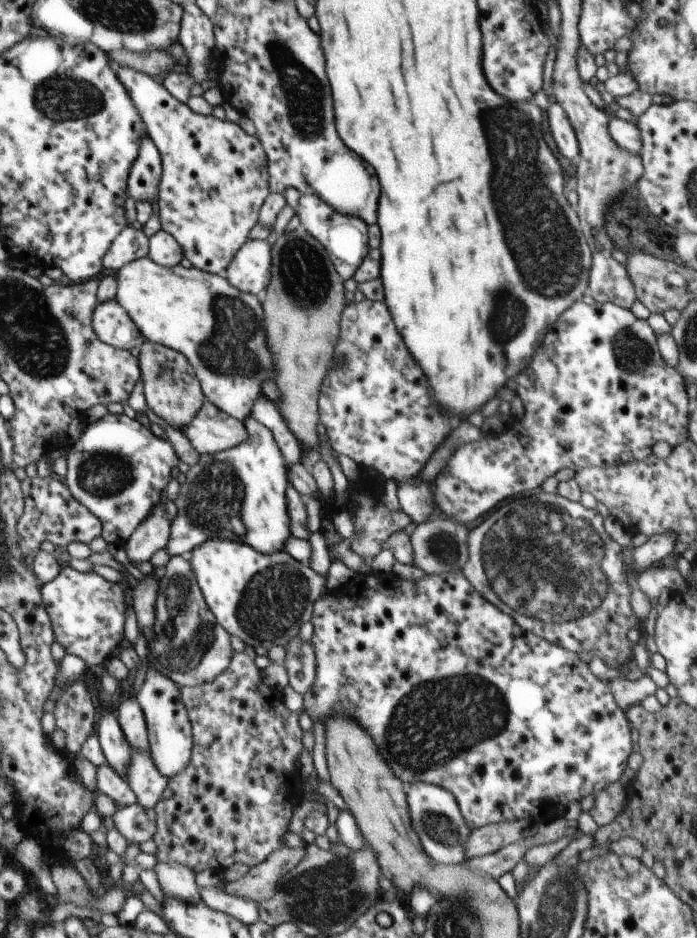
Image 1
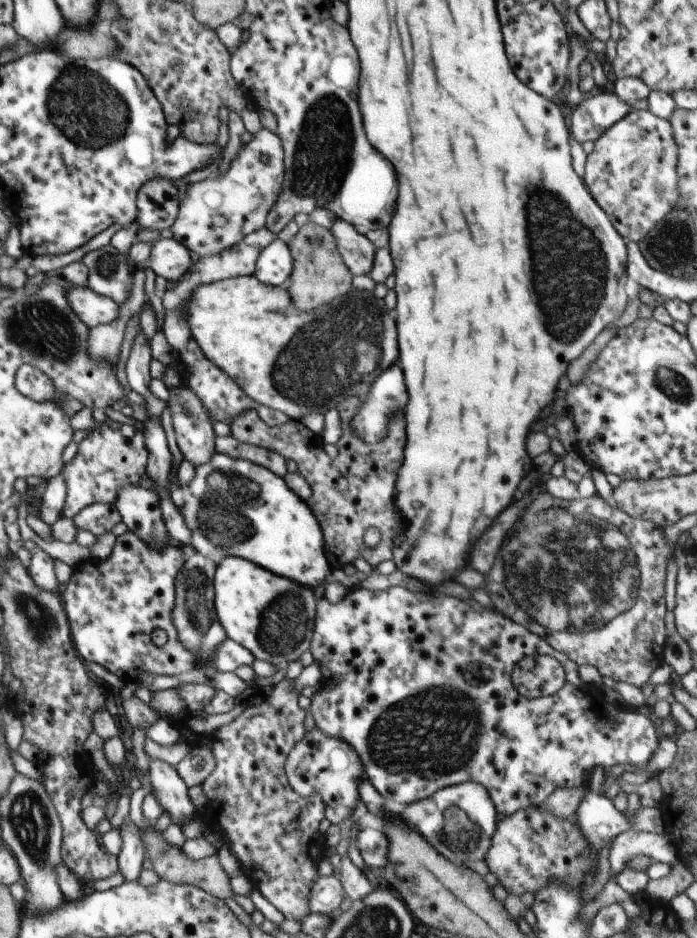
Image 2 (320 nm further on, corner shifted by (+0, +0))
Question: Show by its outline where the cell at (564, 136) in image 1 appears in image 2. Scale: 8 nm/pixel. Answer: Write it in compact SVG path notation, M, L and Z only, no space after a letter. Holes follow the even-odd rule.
M598 89L590 96L585 96L581 104L572 112L570 116L570 134L576 137L580 144L586 140L598 140L603 132L606 132L613 124L616 124L622 117L625 117L630 111L633 111L631 105L612 92L610 89Z

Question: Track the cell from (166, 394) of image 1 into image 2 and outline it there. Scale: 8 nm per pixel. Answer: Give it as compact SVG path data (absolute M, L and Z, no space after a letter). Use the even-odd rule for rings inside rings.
M181 387L170 390L170 402L173 428L176 435L177 447L175 451L182 458L190 461L194 468L210 462L216 453L214 446L215 432L208 409L200 402L192 389Z

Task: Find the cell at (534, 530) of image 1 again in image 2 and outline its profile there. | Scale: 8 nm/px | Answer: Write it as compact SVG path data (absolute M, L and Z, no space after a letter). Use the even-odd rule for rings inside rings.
M540 487L534 496L526 514L508 532L500 548L498 556L504 568L494 566L486 576L486 592L490 592L495 610L543 638L578 666L596 666L603 677L642 688L652 672L666 663L663 660L668 636L664 625L667 612L665 572L677 548L666 543L664 527L611 507L599 494L565 501Z

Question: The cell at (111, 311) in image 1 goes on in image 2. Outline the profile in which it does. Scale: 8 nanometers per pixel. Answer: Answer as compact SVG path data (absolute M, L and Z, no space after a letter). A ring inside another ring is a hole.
M73 286L66 291L69 308L90 327L112 322L119 315L119 306L111 298L95 293L90 287Z

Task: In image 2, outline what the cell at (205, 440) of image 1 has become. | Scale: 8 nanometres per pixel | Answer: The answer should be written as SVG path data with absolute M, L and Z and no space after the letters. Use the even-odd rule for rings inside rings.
M350 396L336 406L342 436L338 442L339 455L332 459L324 451L322 436L313 433L302 421L291 419L283 425L267 425L252 409L230 423L231 434L236 440L267 448L283 456L286 461L293 460L297 464L298 472L312 490L307 506L322 528L324 552L331 571L344 569L346 564L352 565L356 558L364 558L374 569L384 561L393 560L396 536L404 530L394 498L407 441L405 412L397 410L389 418L386 436L381 441L367 443L352 428L352 419L363 404L361 398ZM372 527L378 528L382 534L382 540L374 548L366 546L363 540L364 532Z

